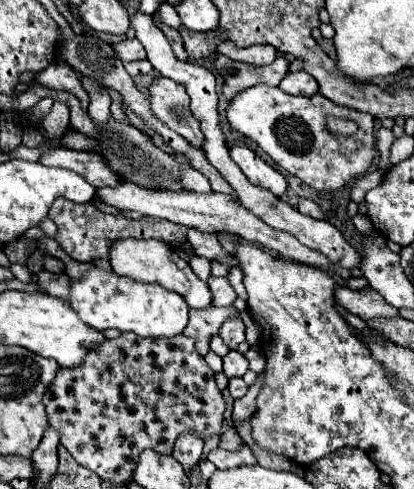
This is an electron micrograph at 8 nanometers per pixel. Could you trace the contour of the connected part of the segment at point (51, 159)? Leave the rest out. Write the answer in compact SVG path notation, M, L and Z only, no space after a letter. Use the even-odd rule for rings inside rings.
M54 147L54 149L48 149L46 153L42 153L42 157L38 161L42 165L50 165L50 167L74 169L74 173L86 177L86 181L90 181L90 185L94 185L96 189L98 187L114 187L114 185L122 183L122 179L106 167L102 157L96 153L90 153L90 151L74 151L74 149Z

